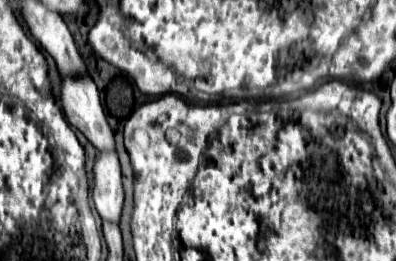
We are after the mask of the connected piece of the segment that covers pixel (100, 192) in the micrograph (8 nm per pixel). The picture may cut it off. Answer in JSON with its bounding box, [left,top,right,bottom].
[92,151,122,221]

